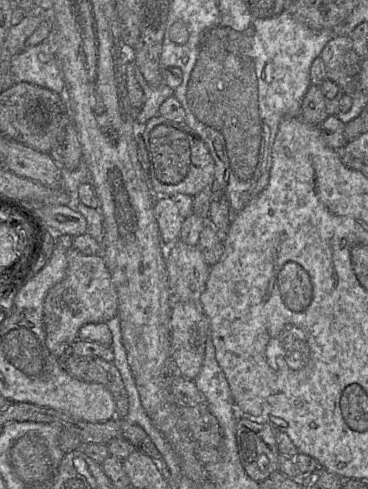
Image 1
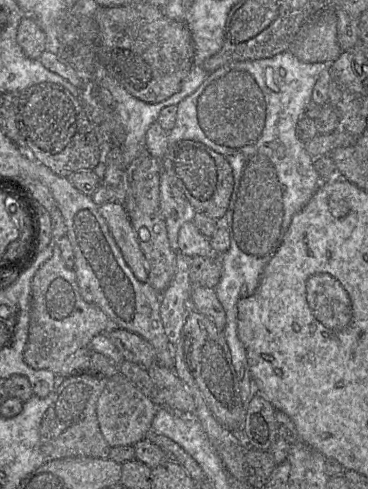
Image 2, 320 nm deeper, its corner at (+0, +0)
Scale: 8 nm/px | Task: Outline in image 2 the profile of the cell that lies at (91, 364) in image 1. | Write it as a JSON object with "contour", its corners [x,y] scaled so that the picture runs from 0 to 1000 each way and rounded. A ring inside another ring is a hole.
{"contour":[[[247,763],[209,771],[177,771],[144,822],[125,838],[109,869],[111,924],[120,947],[188,935],[293,937],[299,910],[283,898],[264,849],[261,828],[293,773],[258,773]]]}

